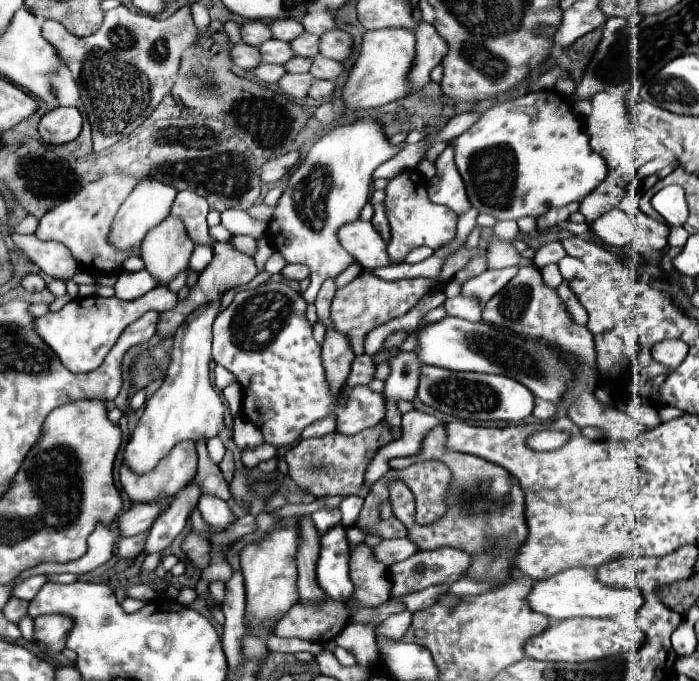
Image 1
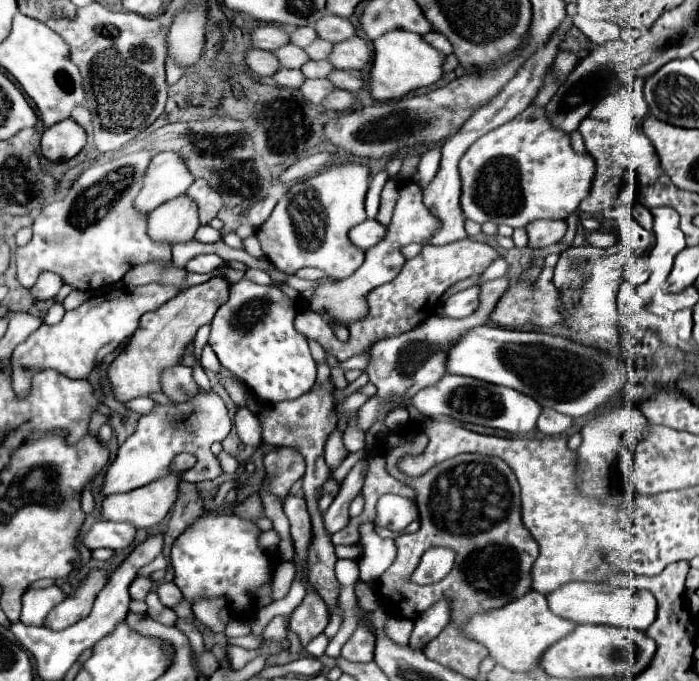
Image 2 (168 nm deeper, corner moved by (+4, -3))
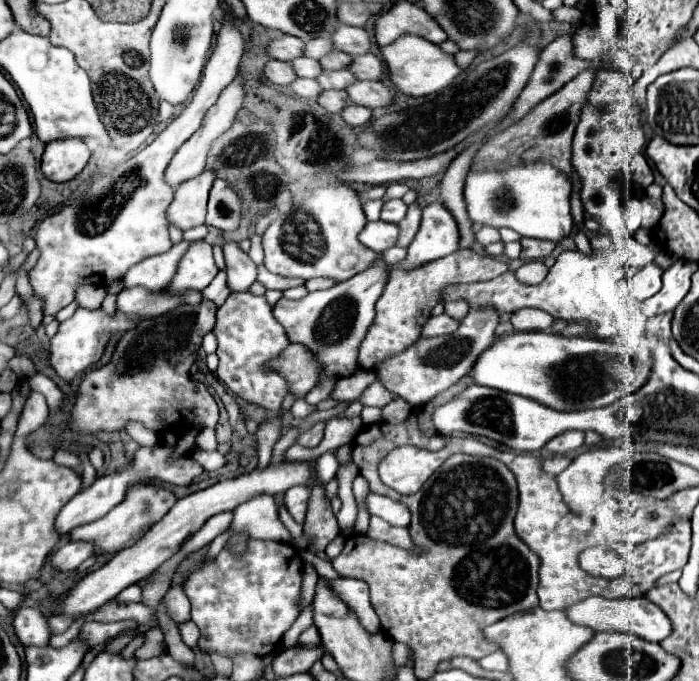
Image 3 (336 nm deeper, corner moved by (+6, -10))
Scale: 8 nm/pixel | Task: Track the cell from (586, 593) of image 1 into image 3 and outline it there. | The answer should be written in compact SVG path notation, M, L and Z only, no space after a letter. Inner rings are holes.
M590 596L586 600L580 600L572 606L568 606L564 612L574 624L592 628L594 634L634 634L648 642L660 642L672 632L672 624L670 624L668 616L656 604L652 604L648 598L608 600L608 598L600 598L600 596Z

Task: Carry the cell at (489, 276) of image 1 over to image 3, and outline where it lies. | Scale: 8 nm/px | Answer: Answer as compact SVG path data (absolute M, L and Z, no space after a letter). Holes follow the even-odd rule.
M444 312L444 314L432 316L432 318L424 324L422 336L432 336L432 334L452 334L456 328L458 328L458 320L452 318L452 316L448 316L448 314Z

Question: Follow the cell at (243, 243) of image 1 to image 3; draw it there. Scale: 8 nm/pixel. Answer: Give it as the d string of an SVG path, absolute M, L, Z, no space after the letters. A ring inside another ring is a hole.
M214 180L212 190L210 190L210 200L208 200L208 214L206 214L206 224L228 230L228 228L238 228L242 218L238 194L226 186L222 180Z

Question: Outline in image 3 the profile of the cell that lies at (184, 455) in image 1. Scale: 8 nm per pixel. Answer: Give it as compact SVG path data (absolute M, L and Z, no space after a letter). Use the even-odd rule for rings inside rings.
M146 484L146 486L136 486L136 488L130 488L130 492L126 494L126 498L116 506L112 508L106 516L90 522L90 524L84 524L84 526L78 526L70 532L70 540L86 540L86 542L94 542L96 546L96 554L104 554L104 552L120 552L128 546L132 546L136 540L140 540L144 536L144 532L154 526L158 520L162 520L166 516L166 512L174 506L176 498L172 492L160 488L160 486L154 486L154 484Z

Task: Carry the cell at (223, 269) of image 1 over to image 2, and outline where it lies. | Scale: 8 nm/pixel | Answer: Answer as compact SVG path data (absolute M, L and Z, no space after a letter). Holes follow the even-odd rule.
M224 277L210 279L208 283L188 287L186 291L178 293L174 299L164 303L160 309L152 313L144 313L140 317L140 327L124 347L124 351L110 363L106 377L116 401L124 403L134 397L148 397L150 393L162 391L162 371L174 365L180 365L186 345L194 341L196 331L210 323L214 313L228 301L228 281Z

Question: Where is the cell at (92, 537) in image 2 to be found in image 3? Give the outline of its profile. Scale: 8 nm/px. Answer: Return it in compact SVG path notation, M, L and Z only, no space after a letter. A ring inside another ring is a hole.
M70 542L62 548L58 548L50 560L52 560L54 568L66 572L66 570L76 570L90 556L94 556L92 542Z

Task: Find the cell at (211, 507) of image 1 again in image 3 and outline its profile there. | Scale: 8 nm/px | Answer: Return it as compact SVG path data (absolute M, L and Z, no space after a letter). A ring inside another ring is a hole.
M248 540L246 550L236 556L228 546L214 560L200 560L182 582L184 594L192 604L192 622L200 628L198 646L202 652L216 650L224 656L248 652L256 656L270 654L282 640L284 632L298 618L296 600L302 584L302 558L300 552L288 542L272 540Z

